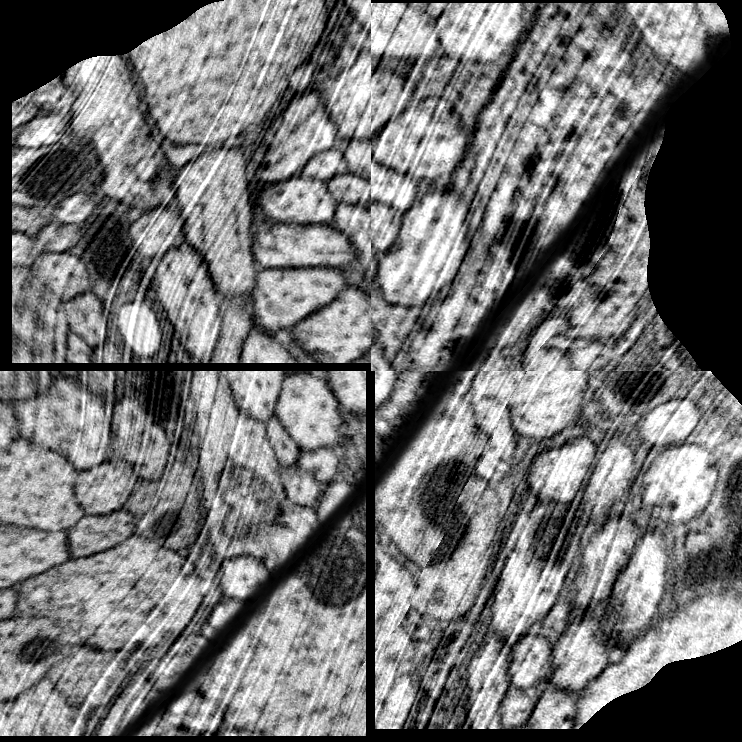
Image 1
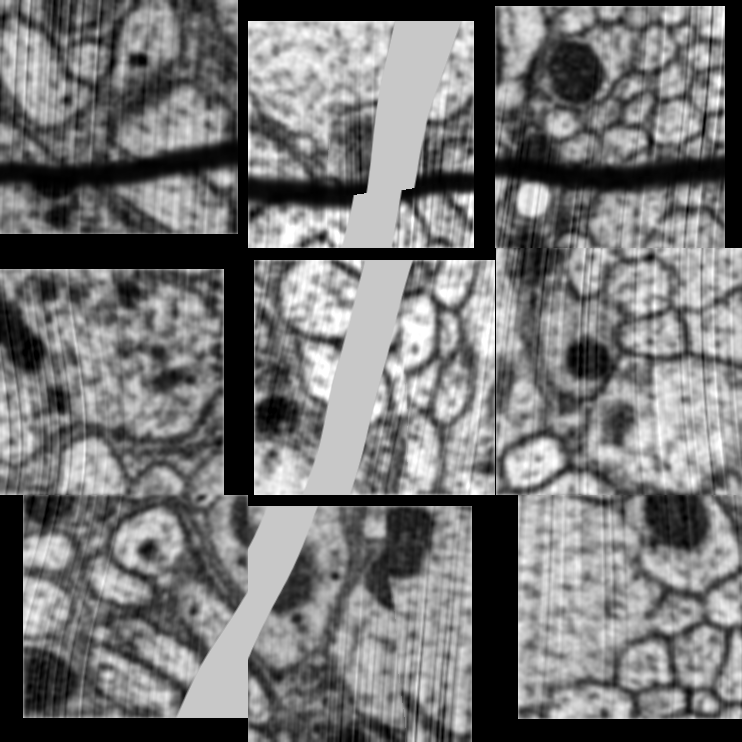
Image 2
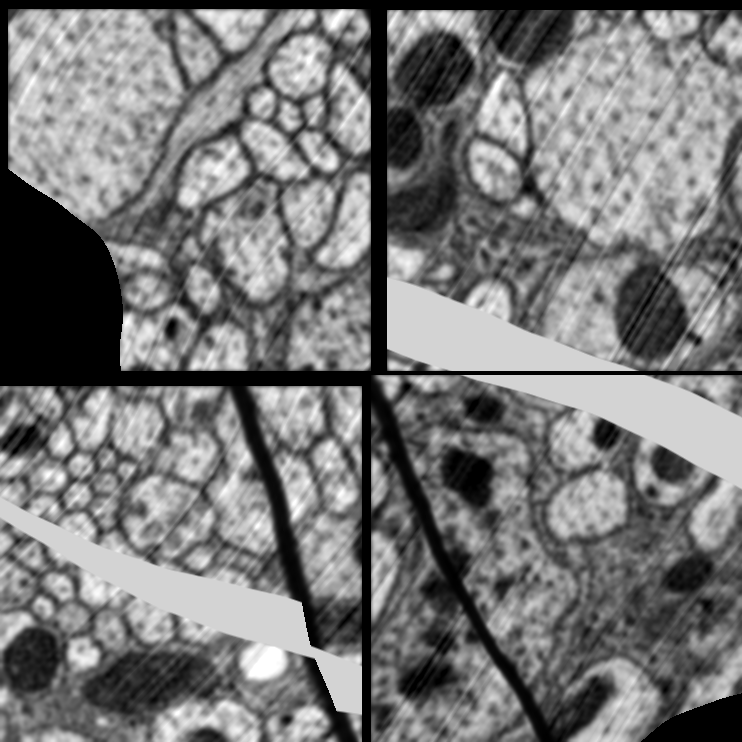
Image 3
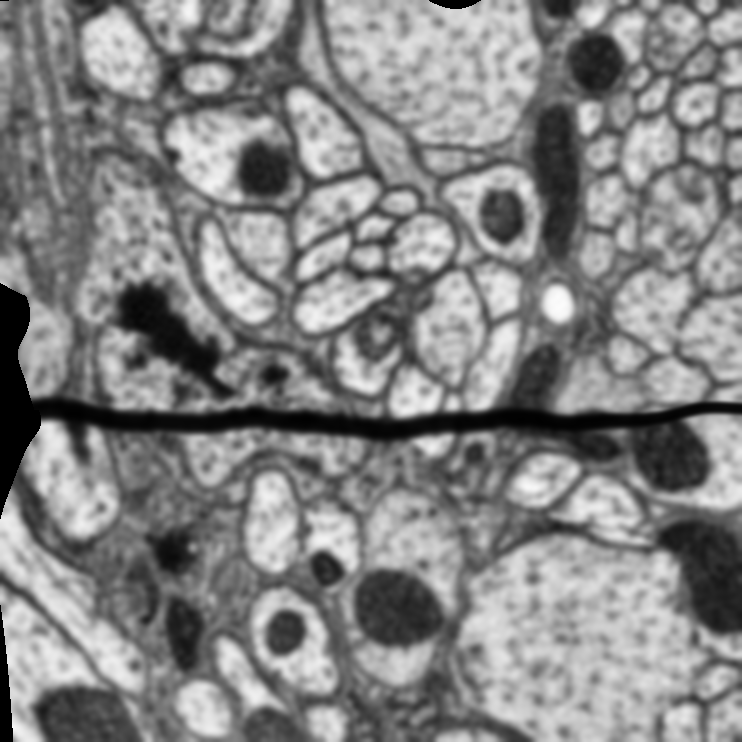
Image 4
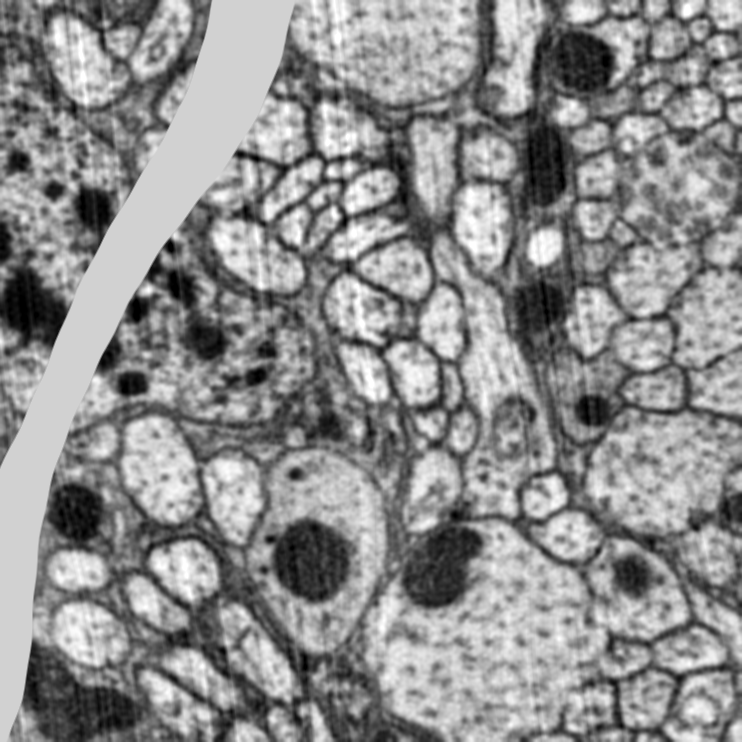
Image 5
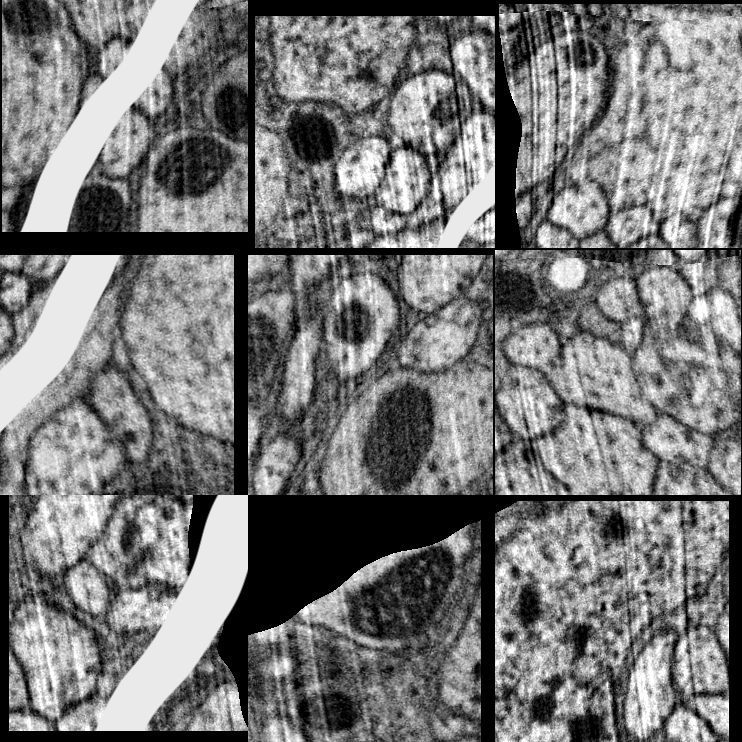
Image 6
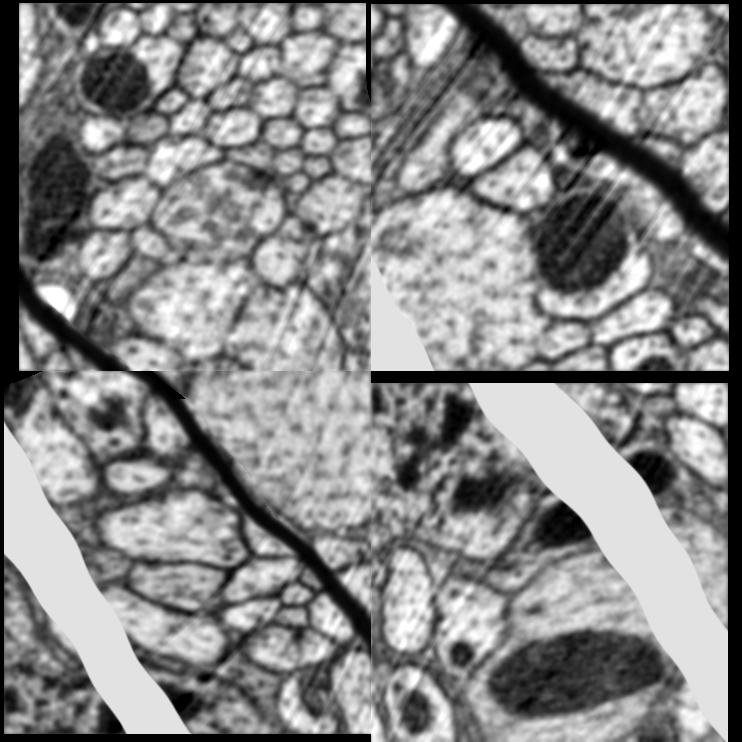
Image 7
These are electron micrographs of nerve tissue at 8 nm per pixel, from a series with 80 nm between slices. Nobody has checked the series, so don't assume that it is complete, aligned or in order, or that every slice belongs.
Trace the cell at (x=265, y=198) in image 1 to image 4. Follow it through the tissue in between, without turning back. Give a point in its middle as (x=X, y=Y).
(x=425, y=245)

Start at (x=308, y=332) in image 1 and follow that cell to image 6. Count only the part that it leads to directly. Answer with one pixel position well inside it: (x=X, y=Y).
(x=433, y=102)

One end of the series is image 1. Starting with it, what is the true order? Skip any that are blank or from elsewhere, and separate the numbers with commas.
1, 5, 2, 6, 7, 3, 4

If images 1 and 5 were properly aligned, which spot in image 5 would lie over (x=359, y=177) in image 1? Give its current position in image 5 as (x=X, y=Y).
(x=311, y=194)

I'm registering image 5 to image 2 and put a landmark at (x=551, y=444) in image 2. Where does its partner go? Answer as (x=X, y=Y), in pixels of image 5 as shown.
(x=556, y=479)

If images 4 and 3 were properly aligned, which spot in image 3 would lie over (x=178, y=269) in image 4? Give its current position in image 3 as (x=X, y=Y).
(x=358, y=292)

